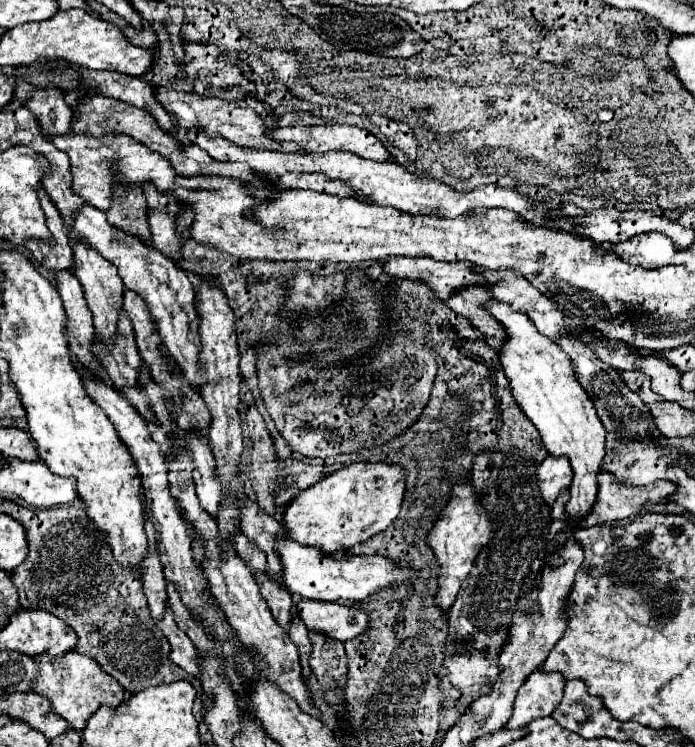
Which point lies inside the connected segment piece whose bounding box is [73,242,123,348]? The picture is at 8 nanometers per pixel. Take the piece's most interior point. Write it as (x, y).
(103, 288)

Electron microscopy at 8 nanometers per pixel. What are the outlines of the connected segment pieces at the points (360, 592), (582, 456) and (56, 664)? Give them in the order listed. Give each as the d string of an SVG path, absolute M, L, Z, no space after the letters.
M289 538L277 540L277 554L281 556L281 564L285 566L283 582L285 582L287 590L293 596L307 598L307 600L359 602L365 596L379 592L381 588L385 588L393 582L401 582L401 580L415 574L411 568L407 568L407 566L399 568L397 564L393 564L385 556L355 556L351 560L333 558L333 556L321 554L315 548L301 546L299 542L293 542Z
M489 300L485 310L499 320L507 332L507 340L499 350L499 362L509 380L517 406L539 430L549 454L567 456L571 462L573 484L569 488L571 498L567 502L567 512L571 514L571 520L581 520L585 514L589 514L597 496L597 472L605 456L607 432L587 392L575 378L571 358L555 342L539 334L525 312L511 310L511 304Z
M67 652L55 658L53 662L49 660L49 656L39 656L35 658L35 664L37 664L37 676L31 682L31 690L41 696L47 696L53 712L59 714L63 720L67 720L69 728L73 730L83 730L87 720L97 712L99 706L103 704L119 706L125 698L125 688L115 678L105 674L95 660L81 656L77 652Z

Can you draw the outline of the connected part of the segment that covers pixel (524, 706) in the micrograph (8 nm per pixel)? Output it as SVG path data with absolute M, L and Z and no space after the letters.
M543 670L529 674L515 698L515 710L511 714L511 722L507 722L507 728L523 728L535 718L551 716L563 698L563 688L565 680L561 674L547 674Z

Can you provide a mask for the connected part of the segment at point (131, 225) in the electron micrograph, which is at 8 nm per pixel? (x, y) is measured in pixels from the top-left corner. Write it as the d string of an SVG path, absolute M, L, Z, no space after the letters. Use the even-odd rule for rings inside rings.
M119 186L119 190L115 190L115 198L111 208L107 210L107 220L111 226L133 234L137 238L141 238L143 244L149 242L151 234L149 234L149 226L147 226L147 204L145 204L145 196L141 188L133 188L133 190L125 190Z

